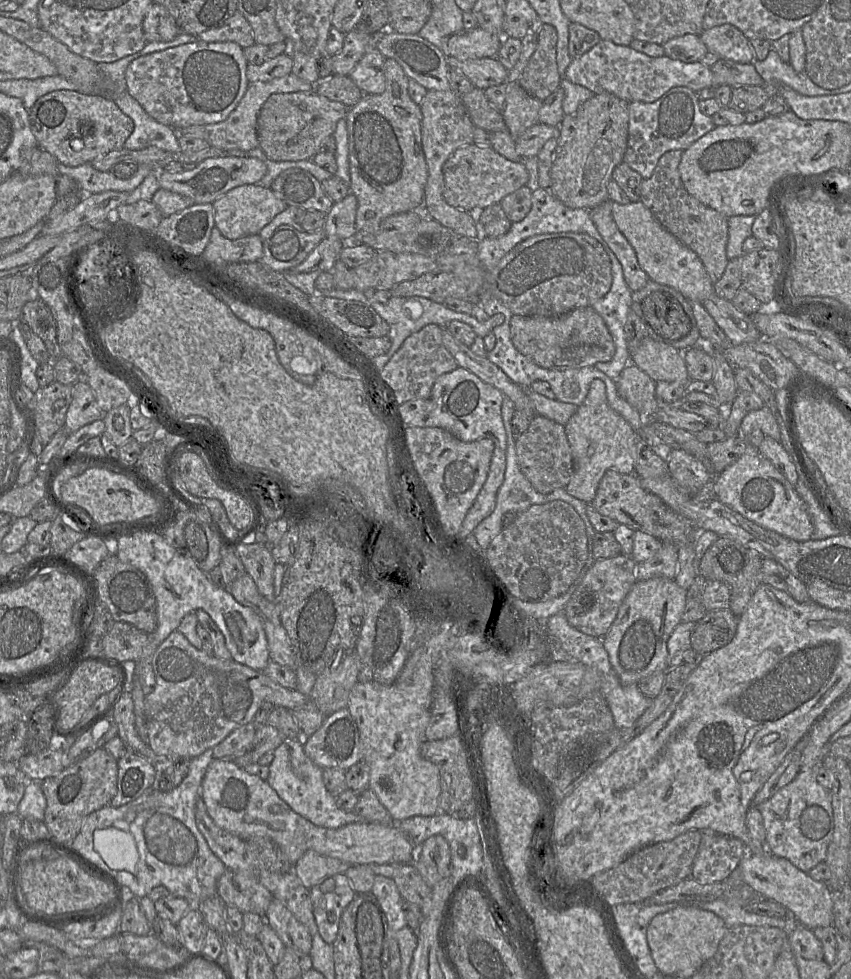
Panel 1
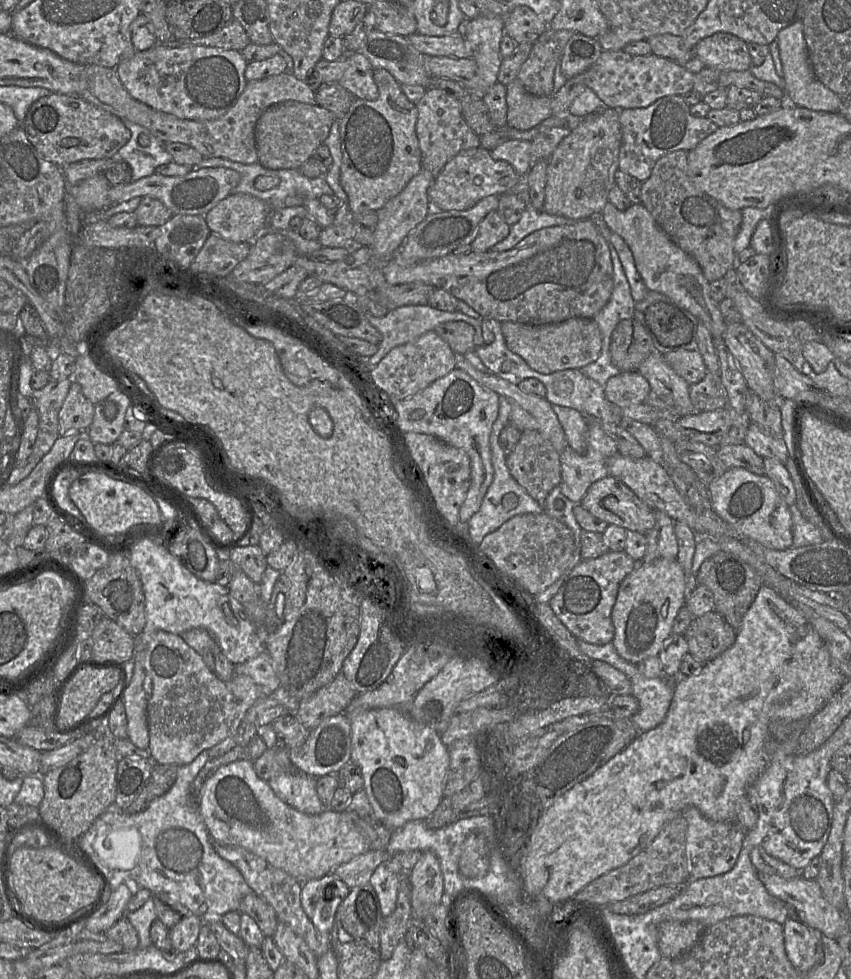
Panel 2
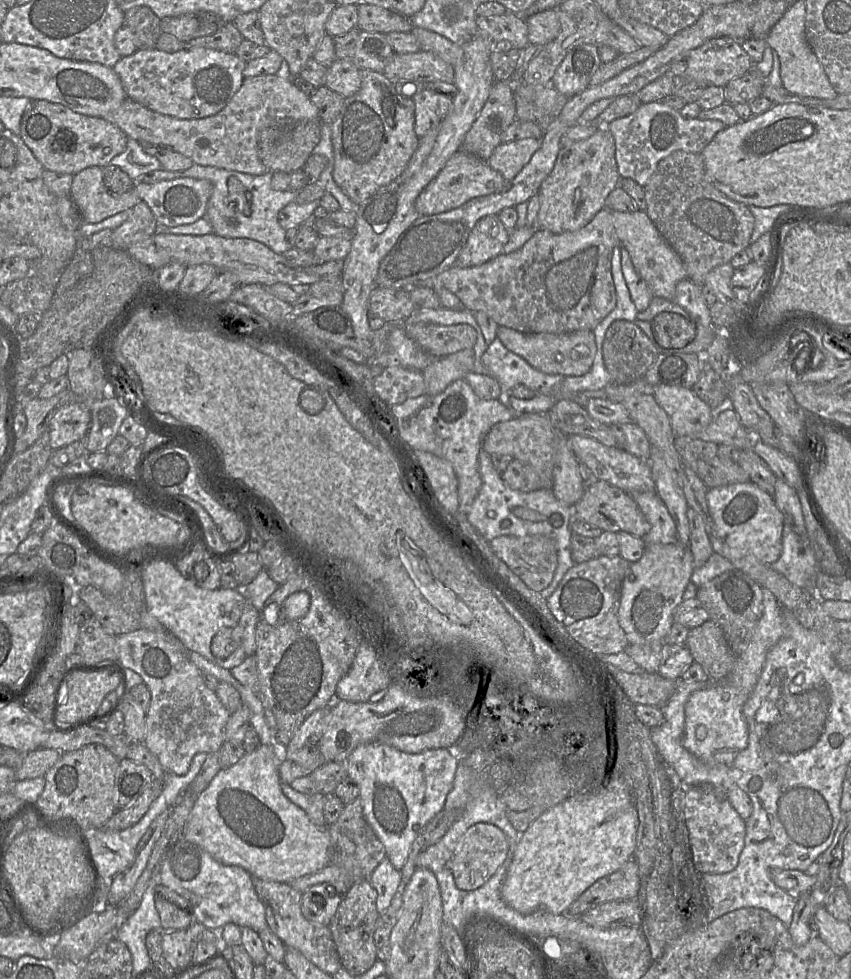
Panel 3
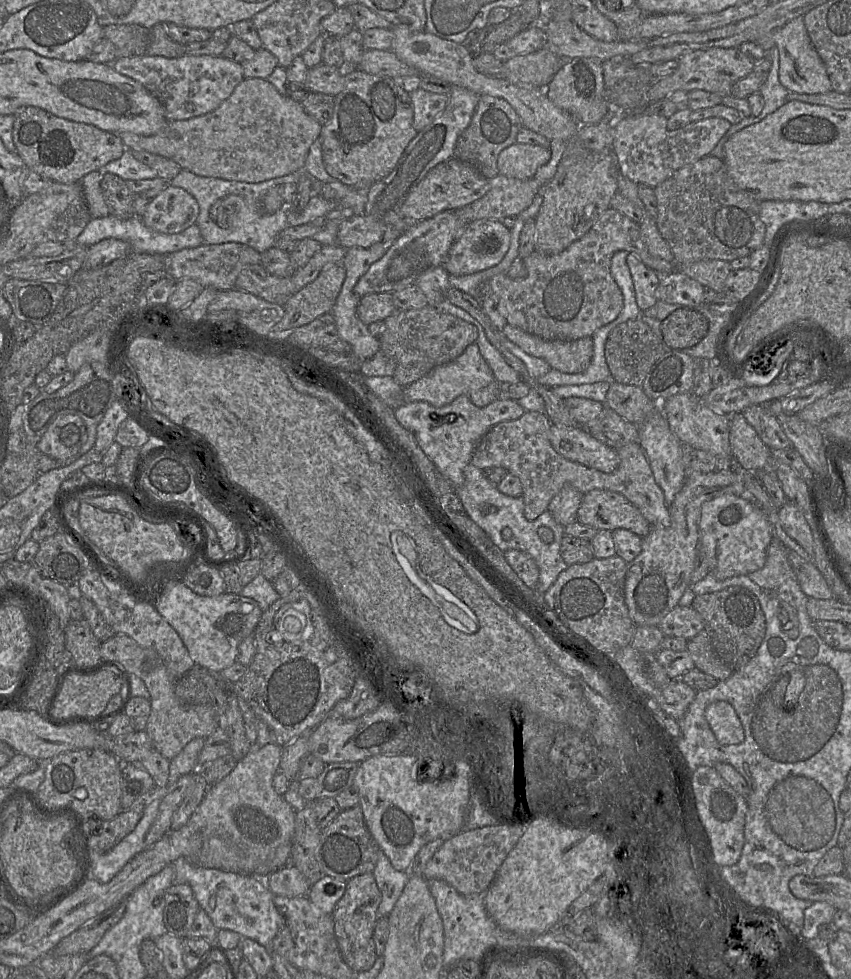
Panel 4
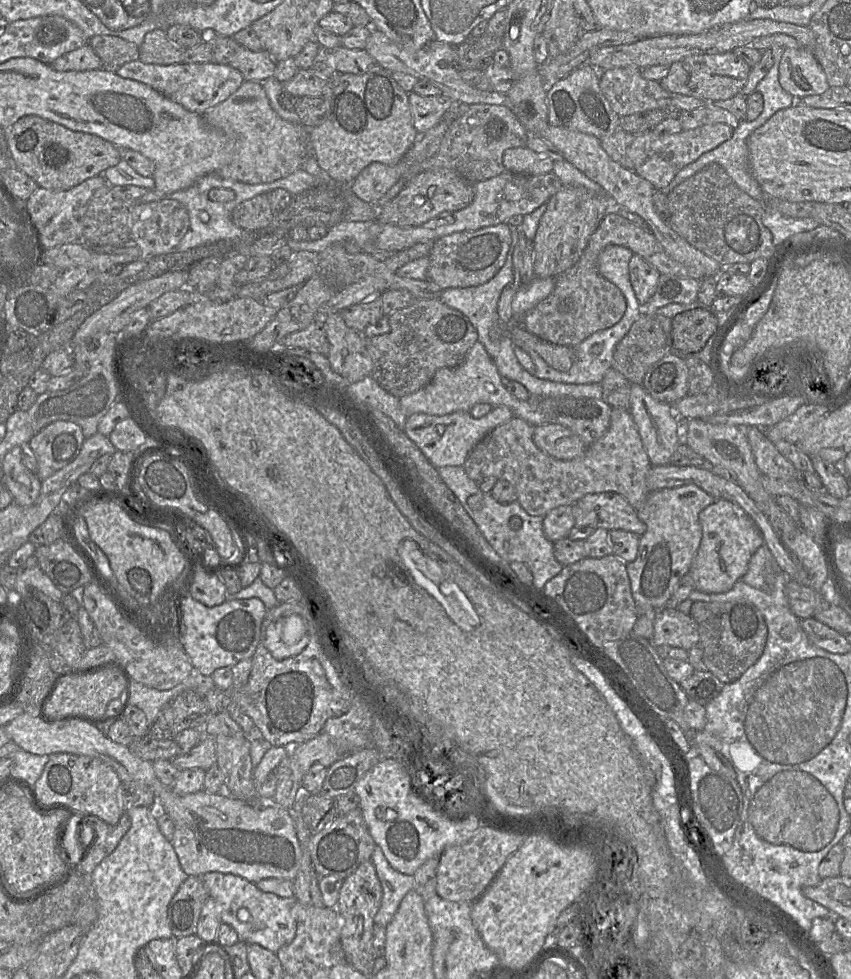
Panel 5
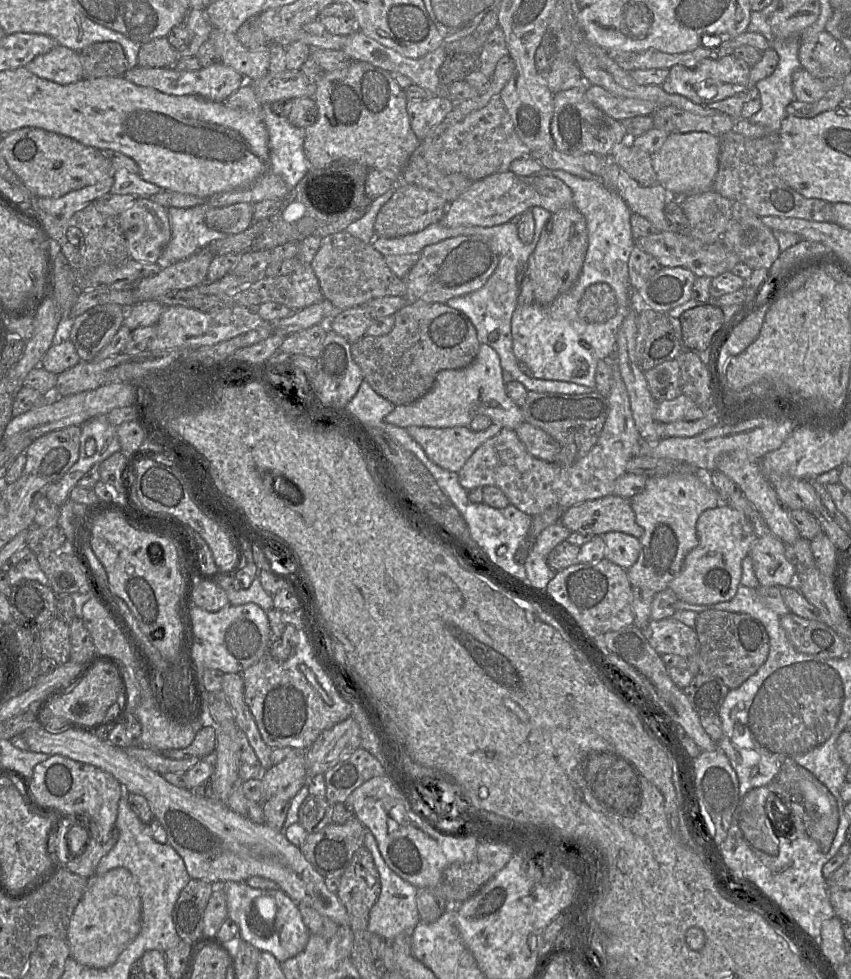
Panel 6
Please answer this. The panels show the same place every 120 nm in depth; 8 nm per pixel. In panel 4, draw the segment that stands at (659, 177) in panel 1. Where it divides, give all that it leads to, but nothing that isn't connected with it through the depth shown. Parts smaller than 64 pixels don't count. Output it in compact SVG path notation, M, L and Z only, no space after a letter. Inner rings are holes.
M705 156L688 164L654 188L656 225L670 246L675 263L701 260L731 262L764 245L765 224L759 217L759 201L742 190L729 176L725 163Z

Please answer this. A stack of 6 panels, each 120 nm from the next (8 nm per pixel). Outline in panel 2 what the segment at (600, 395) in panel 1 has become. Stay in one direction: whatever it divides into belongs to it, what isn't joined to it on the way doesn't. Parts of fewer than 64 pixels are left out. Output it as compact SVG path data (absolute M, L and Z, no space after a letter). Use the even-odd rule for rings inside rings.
M588 419L588 446L584 454L576 453L569 446L560 454L561 493L575 504L580 503L594 482L608 475L606 460L618 453L615 441L604 431L601 423L599 420Z

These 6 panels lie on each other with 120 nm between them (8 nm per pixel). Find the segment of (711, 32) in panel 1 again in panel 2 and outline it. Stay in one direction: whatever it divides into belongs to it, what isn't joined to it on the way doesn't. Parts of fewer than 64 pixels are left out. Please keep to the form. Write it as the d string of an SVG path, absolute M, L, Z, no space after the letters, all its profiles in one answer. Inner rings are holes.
M717 32L700 40L693 48L693 54L710 68L745 71L752 65L747 43L726 32Z

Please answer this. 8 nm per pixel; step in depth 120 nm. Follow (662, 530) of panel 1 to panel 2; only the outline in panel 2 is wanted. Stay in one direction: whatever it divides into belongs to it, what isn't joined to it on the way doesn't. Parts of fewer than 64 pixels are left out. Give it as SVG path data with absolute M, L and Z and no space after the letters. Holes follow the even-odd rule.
M607 475L594 482L586 491L580 501L584 509L589 511L593 516L622 527L626 530L632 530L646 534L656 523L654 510L645 504L627 485L620 479Z

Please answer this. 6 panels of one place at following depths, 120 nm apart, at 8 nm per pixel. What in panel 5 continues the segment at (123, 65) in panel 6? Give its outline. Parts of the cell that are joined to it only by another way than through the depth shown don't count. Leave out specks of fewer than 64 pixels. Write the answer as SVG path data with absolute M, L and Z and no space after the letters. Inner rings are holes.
M96 35L88 45L101 59L101 69L116 72L123 64L139 59L139 47L117 36Z

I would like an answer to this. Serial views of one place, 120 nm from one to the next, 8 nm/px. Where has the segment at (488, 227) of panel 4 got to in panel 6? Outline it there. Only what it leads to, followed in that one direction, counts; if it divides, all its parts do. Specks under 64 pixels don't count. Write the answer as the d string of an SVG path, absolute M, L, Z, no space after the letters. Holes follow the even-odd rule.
M481 235L457 236L426 246L420 253L417 263L402 280L405 282L407 302L446 303L449 299L466 295L482 288L494 273L499 263L495 243Z

